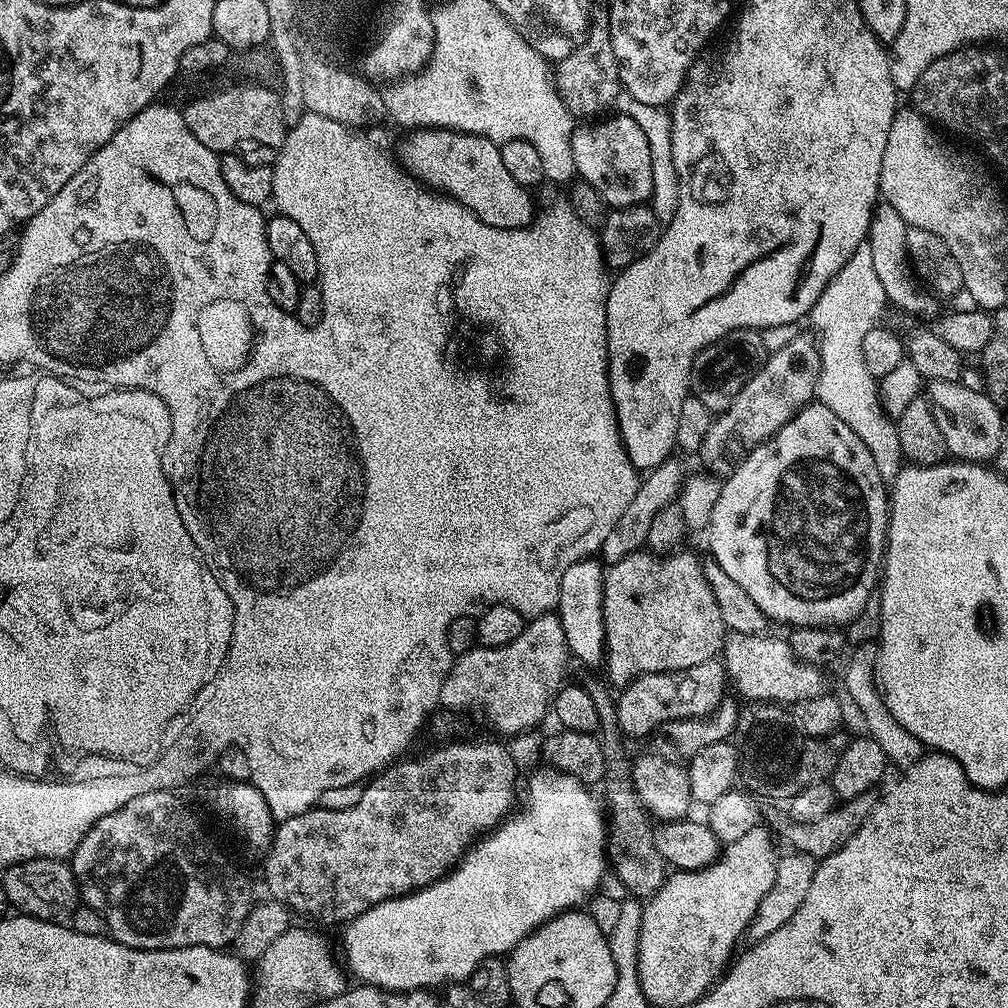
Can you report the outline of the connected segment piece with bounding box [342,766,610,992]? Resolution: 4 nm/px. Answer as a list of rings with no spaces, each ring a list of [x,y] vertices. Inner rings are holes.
[[[544,766],[548,768],[540,768],[536,773],[533,774],[532,777],[528,780],[528,789],[523,789],[522,792],[522,803],[519,805],[520,812],[513,811],[511,815],[507,818],[500,821],[499,824],[493,827],[492,831],[481,836],[479,840],[476,841],[475,844],[472,845],[471,848],[465,852],[464,856],[460,859],[459,864],[456,865],[455,868],[452,869],[451,872],[447,872],[444,877],[440,880],[435,880],[434,883],[428,884],[425,888],[420,888],[416,892],[408,892],[405,896],[395,896],[394,898],[390,898],[386,902],[378,902],[373,908],[370,910],[366,910],[362,914],[358,914],[358,918],[354,918],[353,920],[349,920],[347,924],[343,925],[342,932],[344,932],[344,956],[342,952],[342,960],[346,965],[347,971],[351,973],[353,977],[357,976],[359,983],[364,986],[371,986],[373,988],[381,988],[384,992],[419,992],[421,990],[440,990],[436,988],[443,989],[445,986],[451,986],[454,984],[461,983],[468,979],[468,977],[474,974],[474,970],[483,960],[491,960],[493,958],[503,957],[505,954],[512,951],[513,948],[516,948],[520,942],[522,942],[526,937],[528,937],[534,930],[538,930],[545,924],[547,920],[552,920],[557,916],[557,914],[561,912],[571,912],[573,910],[579,909],[581,906],[584,906],[584,903],[587,902],[588,899],[591,898],[592,895],[599,893],[601,891],[602,885],[606,879],[606,873],[610,868],[610,861],[607,854],[608,840],[610,837],[610,828],[606,823],[606,812],[602,807],[602,800],[599,795],[595,796],[594,793],[591,792],[589,785],[585,783],[585,781],[581,780],[579,776],[573,776],[563,770],[557,770],[552,766]]]

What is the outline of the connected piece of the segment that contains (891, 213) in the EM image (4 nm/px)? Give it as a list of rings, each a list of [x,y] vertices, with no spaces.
[[[887,202],[877,203],[872,211],[872,221],[868,227],[867,244],[870,246],[870,258],[874,262],[874,274],[878,274],[878,282],[882,282],[887,303],[901,308],[904,312],[909,312],[912,316],[937,315],[937,297],[917,277],[912,270],[912,264],[908,261],[908,251],[906,250],[906,230],[910,226],[890,206]]]

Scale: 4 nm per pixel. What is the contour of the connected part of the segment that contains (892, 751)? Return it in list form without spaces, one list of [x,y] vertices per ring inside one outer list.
[[[872,640],[872,642],[858,645],[852,654],[849,653],[848,659],[850,658],[850,660],[844,670],[844,686],[851,702],[864,720],[867,735],[878,742],[878,746],[882,747],[882,752],[886,754],[889,763],[894,768],[898,767],[899,770],[905,772],[920,761],[924,755],[924,747],[889,714],[888,708],[885,706],[884,697],[881,695],[875,679],[875,658],[878,648],[879,643]]]

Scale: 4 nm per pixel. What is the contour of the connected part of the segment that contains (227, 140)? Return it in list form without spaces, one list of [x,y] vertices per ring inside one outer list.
[[[251,82],[239,86],[241,88],[228,88],[213,96],[200,96],[188,105],[183,105],[186,126],[190,126],[194,138],[198,138],[202,146],[214,153],[241,152],[244,160],[251,164],[275,165],[288,129],[282,114],[280,96],[271,88],[259,88]]]

